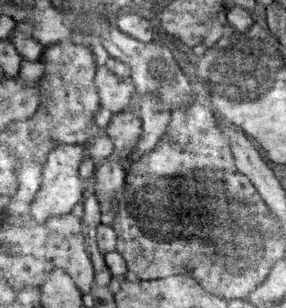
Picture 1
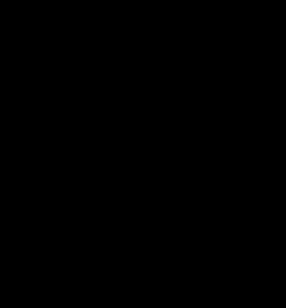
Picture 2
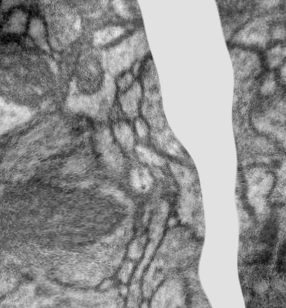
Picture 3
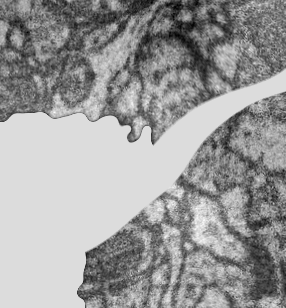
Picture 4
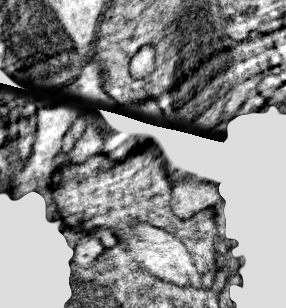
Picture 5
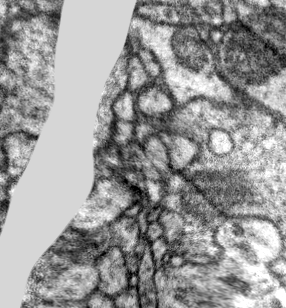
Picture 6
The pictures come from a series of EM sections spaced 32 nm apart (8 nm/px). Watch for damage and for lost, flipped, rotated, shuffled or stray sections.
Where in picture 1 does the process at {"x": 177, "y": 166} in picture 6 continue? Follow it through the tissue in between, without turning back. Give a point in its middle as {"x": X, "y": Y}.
{"x": 155, "y": 121}

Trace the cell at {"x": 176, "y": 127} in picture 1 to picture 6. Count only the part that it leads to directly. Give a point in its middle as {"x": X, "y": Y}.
{"x": 260, "y": 174}

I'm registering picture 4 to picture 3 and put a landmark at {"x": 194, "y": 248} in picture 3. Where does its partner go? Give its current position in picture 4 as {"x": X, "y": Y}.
{"x": 223, "y": 268}

